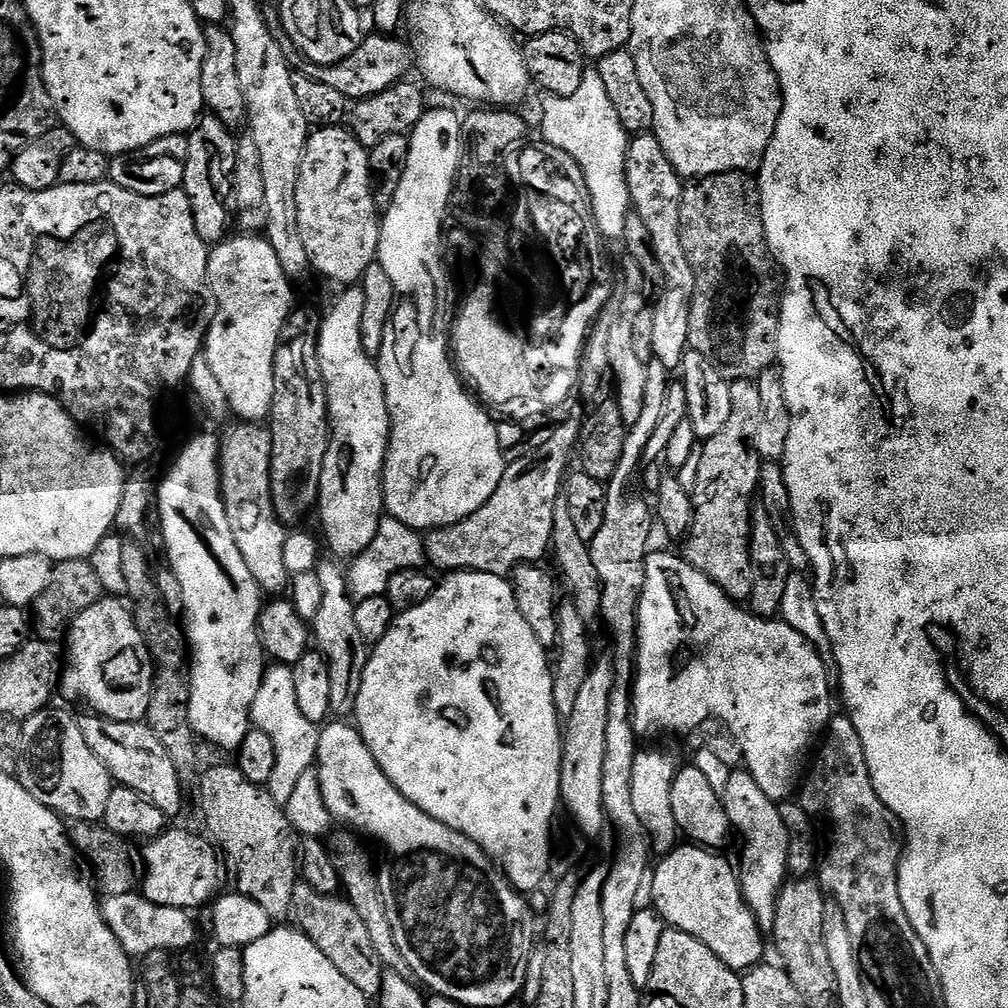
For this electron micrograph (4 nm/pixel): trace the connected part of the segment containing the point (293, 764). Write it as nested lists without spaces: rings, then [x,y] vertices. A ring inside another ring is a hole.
[[[276,662],[265,671],[262,686],[254,698],[252,723],[266,734],[270,734],[274,742],[276,762],[273,777],[266,787],[271,797],[284,808],[298,785],[301,774],[315,764],[320,741],[320,728],[310,722],[310,718],[302,714],[302,706],[298,706],[296,674],[289,665]]]

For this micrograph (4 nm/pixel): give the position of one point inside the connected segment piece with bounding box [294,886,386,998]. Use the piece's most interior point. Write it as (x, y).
(333, 925)

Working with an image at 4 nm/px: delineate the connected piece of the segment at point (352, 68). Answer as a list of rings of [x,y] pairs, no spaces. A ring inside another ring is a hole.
[[[371,34],[361,39],[360,45],[350,58],[346,58],[341,64],[314,64],[305,63],[302,68],[303,75],[314,78],[318,82],[326,82],[333,90],[338,90],[349,102],[359,102],[382,94],[387,88],[393,88],[395,84],[401,83],[404,76],[414,64],[414,57],[409,45],[404,44],[392,34]]]

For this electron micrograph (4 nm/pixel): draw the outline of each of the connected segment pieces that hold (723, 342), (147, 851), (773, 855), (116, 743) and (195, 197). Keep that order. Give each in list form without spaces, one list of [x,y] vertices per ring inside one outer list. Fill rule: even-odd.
[[[723,172],[685,183],[680,199],[680,237],[696,279],[696,291],[692,293],[687,313],[691,351],[705,356],[726,381],[756,380],[777,363],[776,343],[782,311],[782,292],[776,289],[778,276],[770,259],[768,239],[764,237],[759,183],[747,172]]]
[[[171,828],[143,845],[142,868],[148,873],[142,876],[142,895],[160,906],[196,910],[199,904],[215,901],[221,895],[226,864],[221,853],[203,835]]]
[[[733,770],[730,782],[722,794],[724,809],[728,815],[731,831],[745,840],[744,853],[740,856],[740,889],[749,910],[759,922],[761,929],[771,930],[776,918],[776,903],[780,892],[790,876],[790,839],[784,820],[780,817],[777,801],[762,794],[762,786],[754,782],[747,770]],[[744,867],[744,872],[743,868]],[[788,876],[788,877],[787,877]]]
[[[87,714],[79,717],[80,729],[86,738],[86,746],[94,750],[98,762],[106,766],[113,781],[119,787],[129,788],[142,798],[154,802],[158,810],[162,810],[165,818],[176,816],[184,808],[184,788],[180,785],[182,774],[170,758],[166,746],[154,734],[154,730],[146,722],[118,722],[107,720],[99,714]]]
[[[211,114],[201,115],[200,121],[191,132],[187,133],[188,141],[188,157],[186,158],[186,166],[184,167],[184,183],[182,191],[190,198],[190,210],[194,214],[194,227],[198,229],[198,238],[202,238],[204,243],[209,246],[215,246],[229,235],[228,220],[230,224],[230,208],[224,205],[224,200],[220,197],[220,192],[216,189],[216,180],[212,177],[212,163],[219,156],[231,157],[234,152],[234,136],[232,140],[233,129],[229,125],[224,124],[216,116]]]

